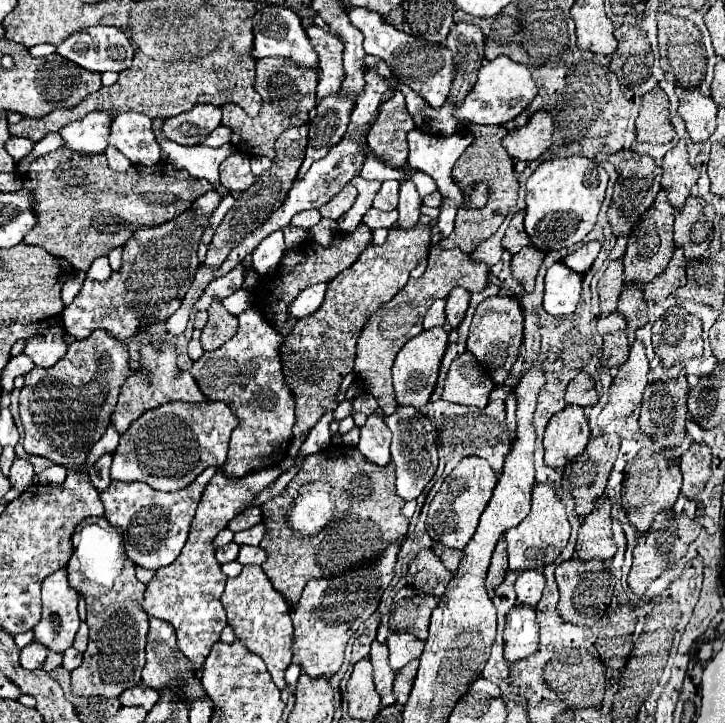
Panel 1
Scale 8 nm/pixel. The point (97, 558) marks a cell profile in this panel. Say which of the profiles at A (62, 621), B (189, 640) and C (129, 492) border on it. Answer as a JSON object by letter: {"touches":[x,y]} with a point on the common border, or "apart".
{"A":{"touches":[69,584]},"B":{"touches":[141,602]},"C":{"touches":[124,543]}}

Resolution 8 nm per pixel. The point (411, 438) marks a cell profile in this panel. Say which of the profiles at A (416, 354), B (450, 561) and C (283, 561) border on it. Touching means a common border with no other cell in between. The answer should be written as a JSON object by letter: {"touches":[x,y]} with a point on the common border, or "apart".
{"A":{"touches":[410,406]},"B":"apart","C":{"touches":[394,483]}}

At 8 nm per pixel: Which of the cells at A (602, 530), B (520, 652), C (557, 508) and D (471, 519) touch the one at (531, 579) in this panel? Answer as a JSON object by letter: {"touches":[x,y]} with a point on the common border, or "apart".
{"A":"apart","B":{"touches":[525,604]},"C":{"touches":[531,569]},"D":"apart"}

